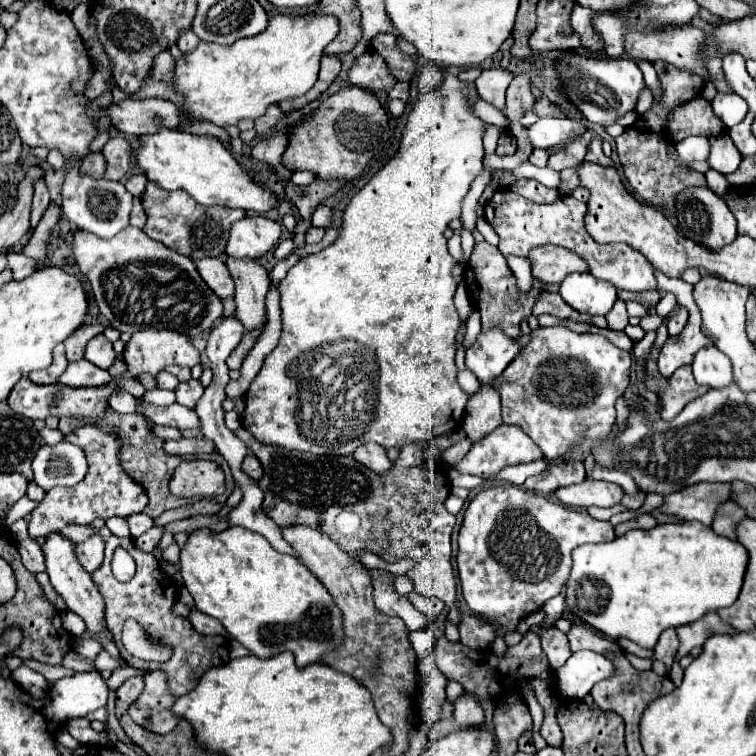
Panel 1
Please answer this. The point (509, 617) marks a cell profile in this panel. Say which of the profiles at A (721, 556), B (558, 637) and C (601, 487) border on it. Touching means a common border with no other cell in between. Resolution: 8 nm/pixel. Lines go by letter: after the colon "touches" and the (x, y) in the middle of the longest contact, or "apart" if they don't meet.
A: touches (583, 544)
B: apart
C: touches (567, 505)

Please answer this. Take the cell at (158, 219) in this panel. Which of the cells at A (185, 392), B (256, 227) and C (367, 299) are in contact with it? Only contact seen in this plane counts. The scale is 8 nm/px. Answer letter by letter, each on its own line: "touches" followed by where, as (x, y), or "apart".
A: apart
B: touches (229, 233)
C: apart

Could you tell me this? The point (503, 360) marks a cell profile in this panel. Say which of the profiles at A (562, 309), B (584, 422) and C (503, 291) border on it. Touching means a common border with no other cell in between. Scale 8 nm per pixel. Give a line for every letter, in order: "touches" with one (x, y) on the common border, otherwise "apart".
A: apart
B: touches (507, 366)
C: touches (501, 331)

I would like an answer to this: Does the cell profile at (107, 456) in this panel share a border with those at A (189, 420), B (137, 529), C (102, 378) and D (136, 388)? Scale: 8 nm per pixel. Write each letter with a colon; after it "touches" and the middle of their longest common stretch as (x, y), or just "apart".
A: apart
B: touches (134, 513)
C: apart
D: apart

